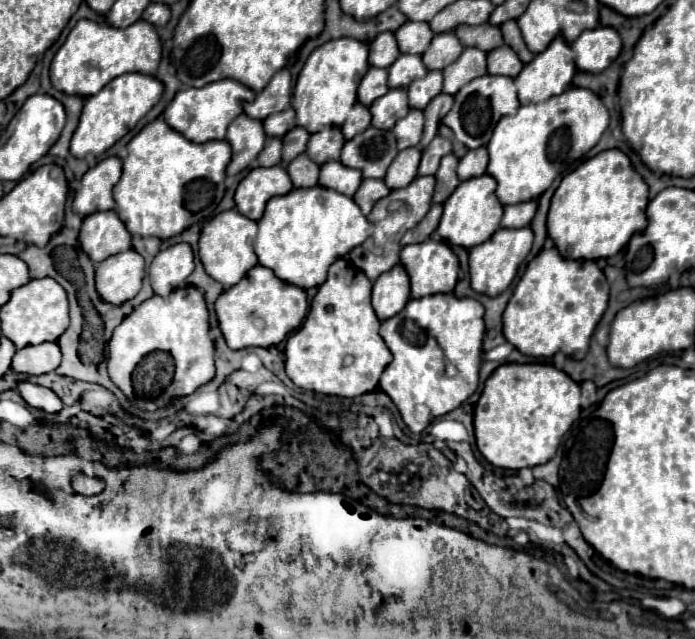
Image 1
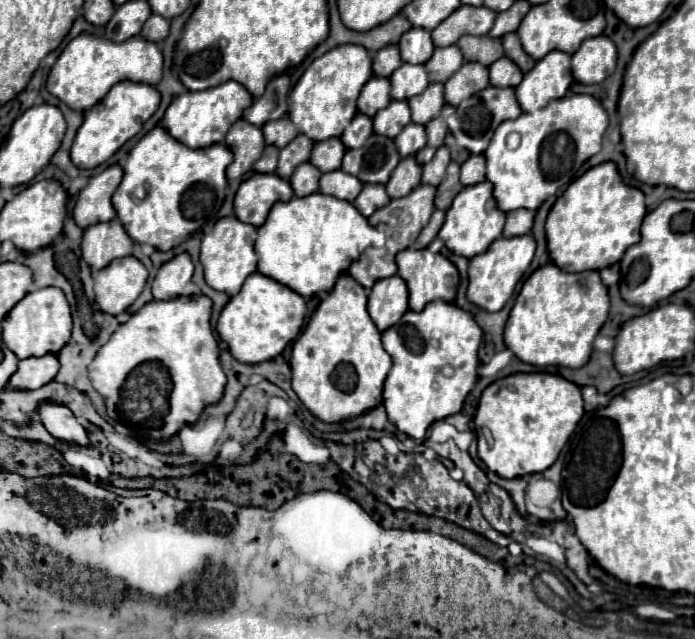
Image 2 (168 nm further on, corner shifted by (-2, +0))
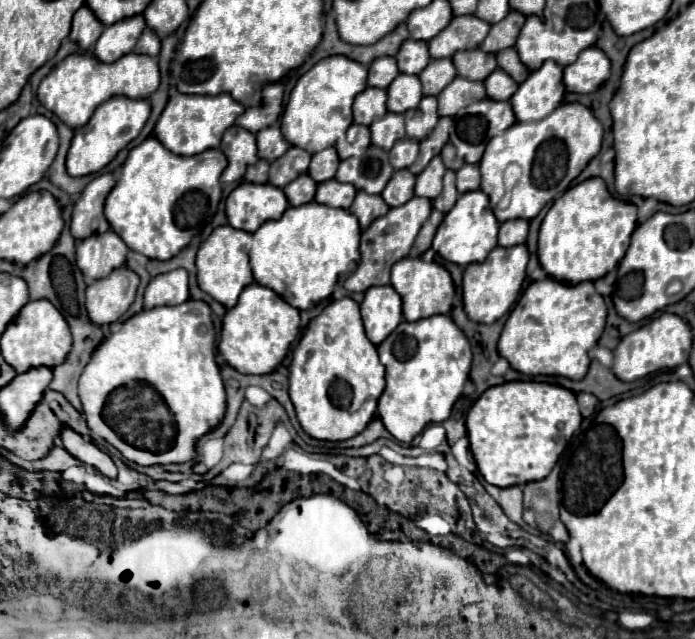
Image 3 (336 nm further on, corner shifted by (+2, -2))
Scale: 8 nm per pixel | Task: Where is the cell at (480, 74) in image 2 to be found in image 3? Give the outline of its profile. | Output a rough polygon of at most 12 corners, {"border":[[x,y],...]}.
{"border":[[456,76],[438,96],[438,116],[456,116],[484,100],[482,82]]}

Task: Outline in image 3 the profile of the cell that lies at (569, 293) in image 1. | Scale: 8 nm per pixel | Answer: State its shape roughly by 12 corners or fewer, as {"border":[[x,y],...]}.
{"border":[[532,282],[498,352],[582,380],[606,324],[592,282]]}

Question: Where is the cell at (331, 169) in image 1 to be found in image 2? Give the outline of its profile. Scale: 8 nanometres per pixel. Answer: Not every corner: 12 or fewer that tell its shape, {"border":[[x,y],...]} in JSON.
{"border":[[344,170],[322,174],[320,192],[354,202],[362,182]]}

